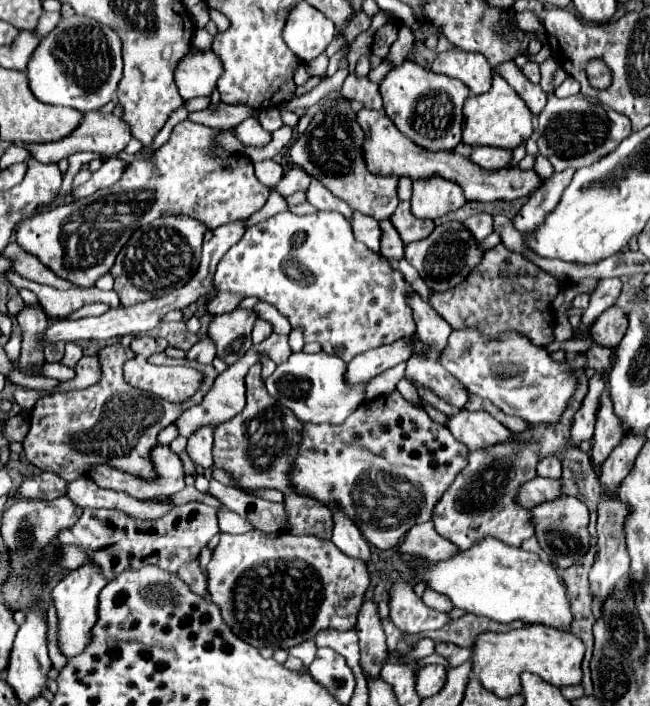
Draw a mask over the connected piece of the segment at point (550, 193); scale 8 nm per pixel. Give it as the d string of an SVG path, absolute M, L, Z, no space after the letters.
M572 168L562 172L552 172L552 176L546 178L540 184L540 188L530 194L528 202L514 216L514 226L518 232L522 234L532 232L534 226L538 226L540 220L544 220L546 214L556 208L556 202L560 202L560 194L572 180L572 174L574 174Z

